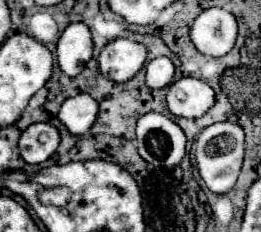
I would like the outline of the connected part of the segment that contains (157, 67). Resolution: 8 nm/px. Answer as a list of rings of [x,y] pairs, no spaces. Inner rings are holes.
[[[159,56],[147,64],[147,80],[145,82],[149,88],[165,88],[171,84],[173,74],[175,74],[175,66],[173,66],[171,58]]]

